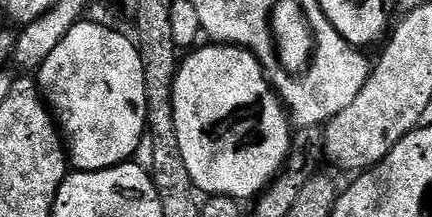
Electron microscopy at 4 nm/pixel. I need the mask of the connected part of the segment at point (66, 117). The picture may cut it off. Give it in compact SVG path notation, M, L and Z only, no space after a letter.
M79 21L64 41L52 49L37 72L36 82L68 144L69 162L79 171L103 171L133 160L138 146L141 143L143 146L147 138L144 65L140 61L137 42L129 34L121 35L102 23L86 22Z

